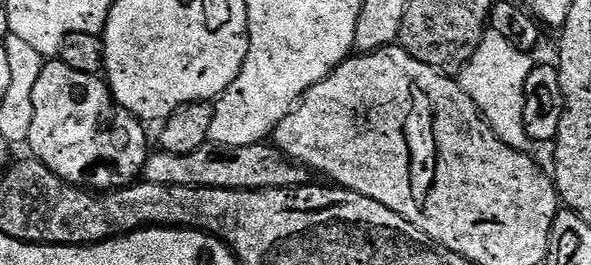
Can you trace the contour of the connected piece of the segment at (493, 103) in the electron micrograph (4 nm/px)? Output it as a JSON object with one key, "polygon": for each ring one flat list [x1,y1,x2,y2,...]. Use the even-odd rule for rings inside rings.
{"polygon":[[488,31,480,40,478,51,474,51,474,55,458,74,464,94,476,105,476,110,496,132,498,139,502,139,502,143,514,147,519,153,528,153,534,145,528,138,524,122,524,88,533,68,533,54,518,51,518,47,506,43,502,35]]}

